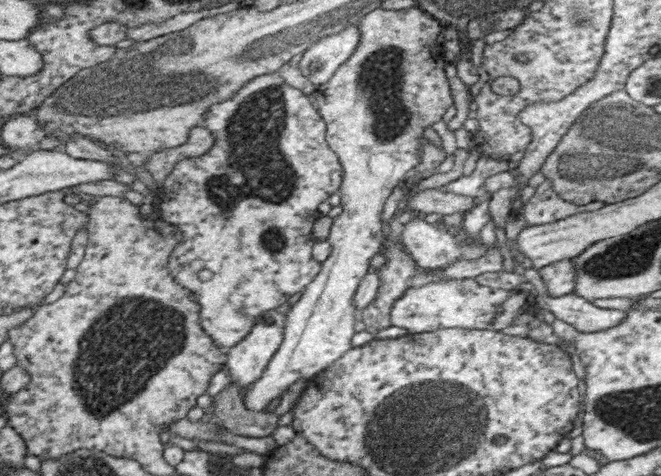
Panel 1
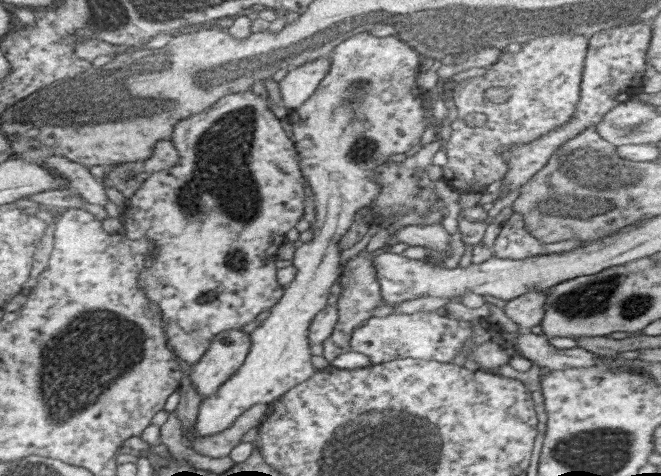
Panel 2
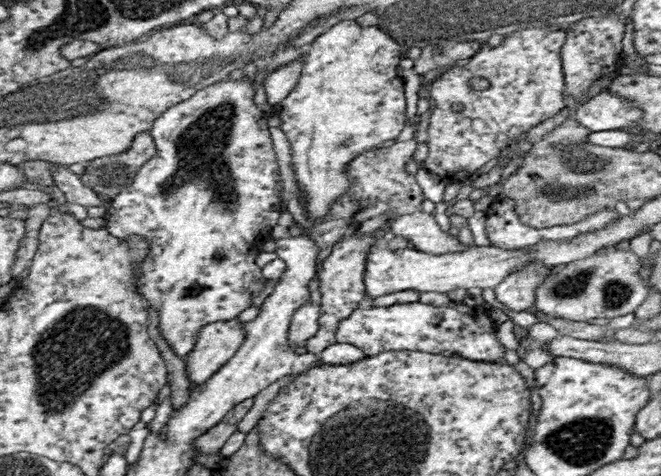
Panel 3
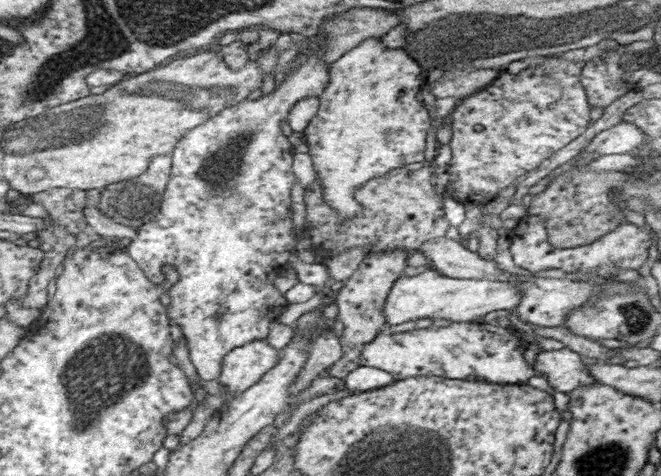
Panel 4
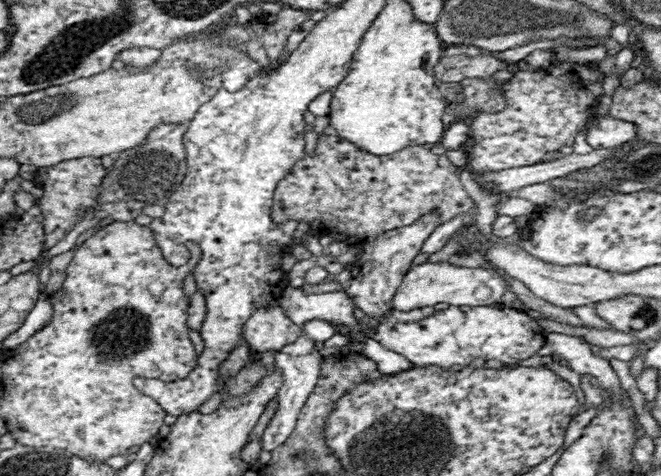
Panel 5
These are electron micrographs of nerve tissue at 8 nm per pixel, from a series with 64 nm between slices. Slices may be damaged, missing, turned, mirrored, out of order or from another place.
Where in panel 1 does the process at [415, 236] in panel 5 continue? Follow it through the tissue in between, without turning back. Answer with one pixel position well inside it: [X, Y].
[396, 277]

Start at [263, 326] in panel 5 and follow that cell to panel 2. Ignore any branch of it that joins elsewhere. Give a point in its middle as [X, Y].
[228, 351]

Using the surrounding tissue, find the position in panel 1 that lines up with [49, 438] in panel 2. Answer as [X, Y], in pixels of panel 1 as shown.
[95, 427]

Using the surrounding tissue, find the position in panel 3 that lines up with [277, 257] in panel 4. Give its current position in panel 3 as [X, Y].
[255, 232]

